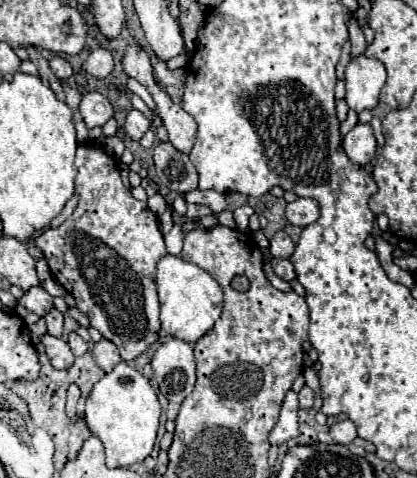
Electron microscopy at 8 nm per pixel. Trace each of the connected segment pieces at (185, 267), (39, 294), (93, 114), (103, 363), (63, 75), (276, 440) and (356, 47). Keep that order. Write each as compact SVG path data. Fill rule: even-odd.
M164 256L158 262L158 296L160 296L160 322L162 330L174 338L180 338L188 344L202 338L214 322L220 318L222 312L222 288L218 282L204 272L200 266L184 262L178 256Z
M34 286L22 296L22 300L18 300L18 304L22 304L24 308L38 316L44 316L54 308L54 298L42 286Z
M88 92L80 102L80 114L86 122L86 128L104 126L112 118L112 104L106 96L98 92Z
M102 338L100 342L94 344L92 356L94 356L96 364L98 364L104 372L110 372L110 370L122 360L120 354L118 354L118 348L116 348L110 340L106 340L106 338Z
M56 56L56 58L50 60L50 68L52 68L54 76L60 78L60 80L68 80L68 78L72 76L72 66L70 66L70 62L66 62L66 60L60 58L60 56Z
M288 392L280 410L280 420L276 422L274 430L270 432L270 444L280 446L298 436L298 394Z
M352 18L350 20L350 26L348 26L348 30L350 30L350 42L352 42L352 58L358 58L360 54L364 54L364 50L366 50L366 40L364 40L364 34L362 34L362 30L360 30L360 24Z

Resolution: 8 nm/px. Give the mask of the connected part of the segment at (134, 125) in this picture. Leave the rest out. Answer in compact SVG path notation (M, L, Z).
M132 110L126 118L126 124L124 124L124 130L126 134L132 138L132 140L140 140L144 136L144 132L150 128L150 120L138 112L138 110Z

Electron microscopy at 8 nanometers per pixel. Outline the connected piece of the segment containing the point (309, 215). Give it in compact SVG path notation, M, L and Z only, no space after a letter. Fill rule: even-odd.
M296 198L286 206L286 218L294 226L308 226L320 216L320 206L314 198Z

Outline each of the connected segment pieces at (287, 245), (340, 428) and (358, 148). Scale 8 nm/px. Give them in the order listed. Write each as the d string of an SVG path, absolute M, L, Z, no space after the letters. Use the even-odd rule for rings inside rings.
M284 230L276 232L274 238L270 240L270 252L272 252L274 258L290 258L292 252L294 252L292 238Z
M340 420L334 422L330 426L330 436L338 442L338 444L350 444L356 438L356 426L352 424L352 420Z
M356 124L342 140L346 156L356 164L364 166L376 156L376 138L370 124Z

